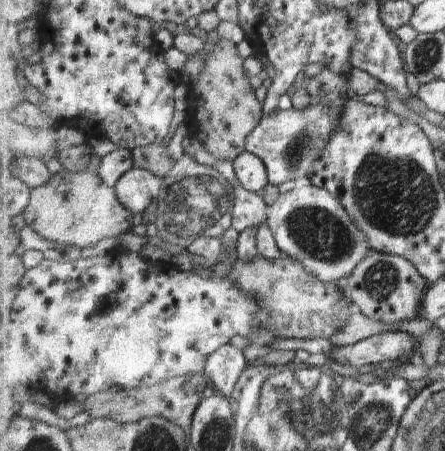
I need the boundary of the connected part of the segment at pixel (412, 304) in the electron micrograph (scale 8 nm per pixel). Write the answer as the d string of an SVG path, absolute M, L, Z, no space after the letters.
M373 249L350 276L347 294L355 302L355 308L366 316L397 325L423 316L419 302L424 300L425 290L427 279L414 262L403 255Z

